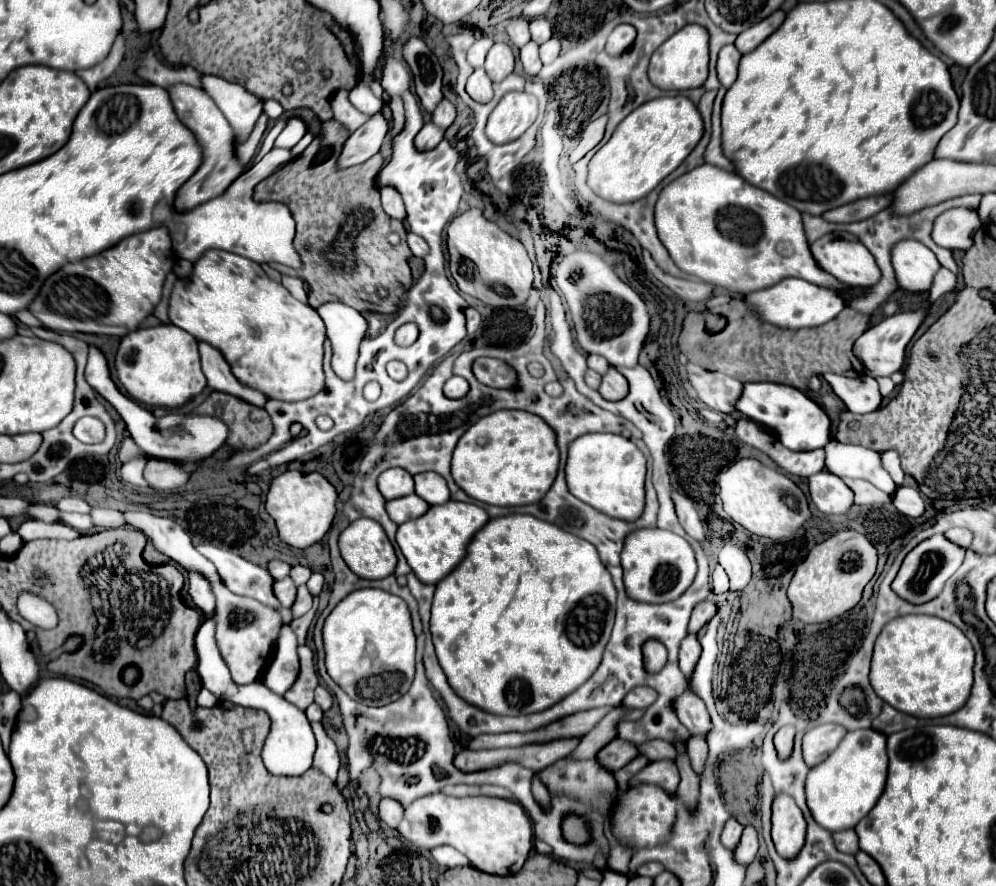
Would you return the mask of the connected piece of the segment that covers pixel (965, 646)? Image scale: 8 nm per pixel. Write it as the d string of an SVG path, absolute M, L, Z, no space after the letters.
M904 615L890 621L876 639L870 683L876 695L886 703L890 703L894 709L914 717L934 719L962 709L962 705L968 701L972 689L972 667L974 667L974 649L958 627L932 615Z

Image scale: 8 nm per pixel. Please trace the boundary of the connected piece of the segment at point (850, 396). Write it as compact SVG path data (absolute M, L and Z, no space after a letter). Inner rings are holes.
M826 373L824 379L832 385L834 393L846 403L846 409L852 413L863 415L872 413L880 407L882 395L878 391L878 383L872 377L844 377L836 373Z

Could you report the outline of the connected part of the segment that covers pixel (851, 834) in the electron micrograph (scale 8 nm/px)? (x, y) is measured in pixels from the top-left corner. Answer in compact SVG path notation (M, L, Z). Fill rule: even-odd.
M846 829L846 831L838 831L838 833L832 833L834 837L834 843L836 843L836 849L842 851L842 853L850 853L850 855L856 855L860 849L858 849L858 835L854 829Z

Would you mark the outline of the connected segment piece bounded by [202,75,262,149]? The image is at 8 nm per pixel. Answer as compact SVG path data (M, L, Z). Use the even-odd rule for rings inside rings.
M213 75L203 77L202 87L208 95L211 95L224 113L226 121L230 123L232 133L234 133L232 143L236 149L252 133L252 129L260 117L260 111L262 111L262 101L258 97L254 97L242 85L224 81Z

